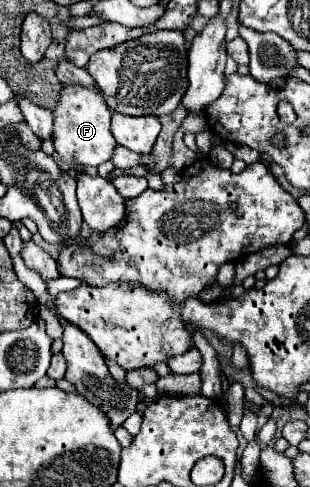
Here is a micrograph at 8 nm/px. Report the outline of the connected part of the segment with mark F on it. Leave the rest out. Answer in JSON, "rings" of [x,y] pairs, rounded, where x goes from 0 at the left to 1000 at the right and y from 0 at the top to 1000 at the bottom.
{"rings":[[[203,179],[197,203],[171,224],[177,236],[177,310],[203,326],[248,326],[255,339],[313,343],[365,322],[377,302],[371,281],[358,277],[358,224],[339,216],[319,183],[268,183],[268,179]]]}

